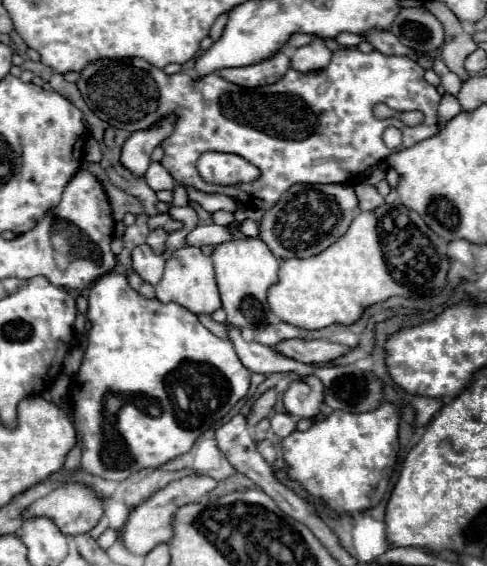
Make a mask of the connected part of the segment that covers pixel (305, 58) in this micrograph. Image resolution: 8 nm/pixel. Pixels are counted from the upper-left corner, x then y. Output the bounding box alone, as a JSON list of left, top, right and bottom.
[291,39,331,73]

